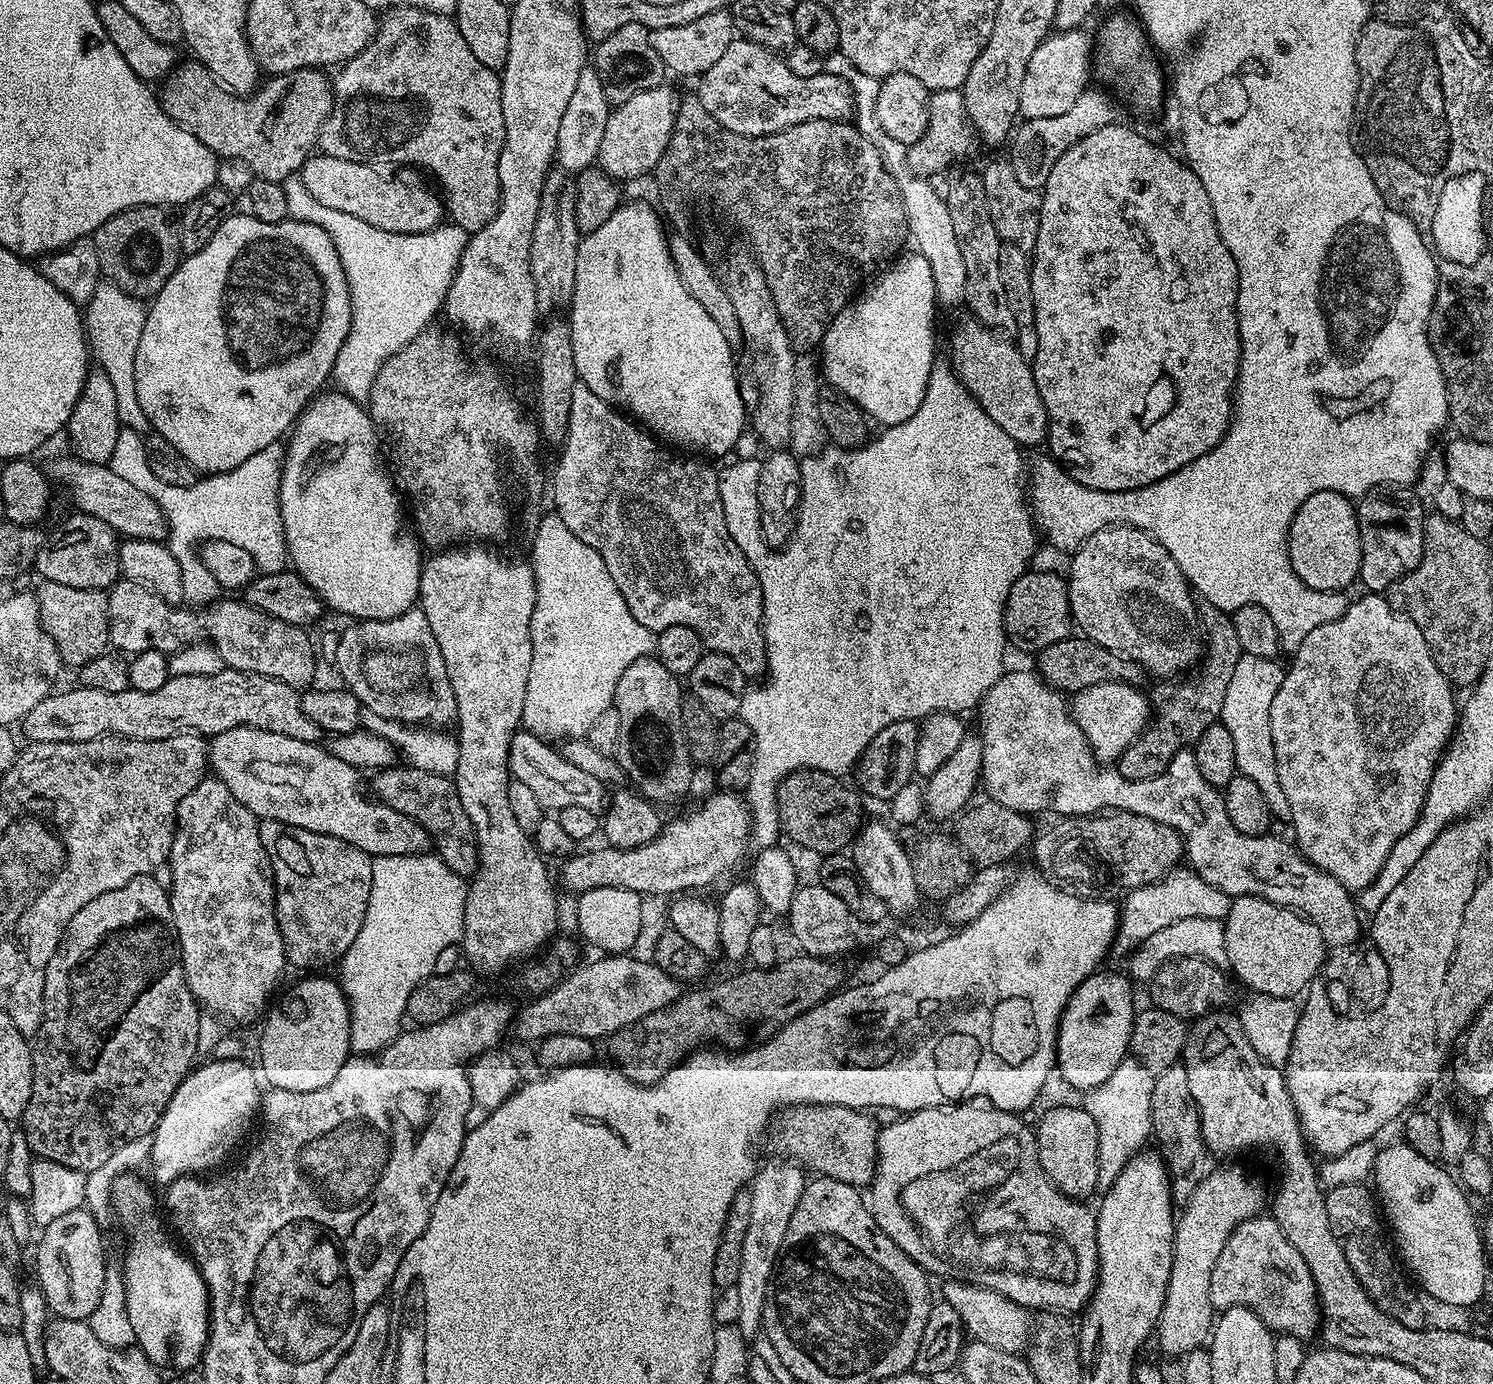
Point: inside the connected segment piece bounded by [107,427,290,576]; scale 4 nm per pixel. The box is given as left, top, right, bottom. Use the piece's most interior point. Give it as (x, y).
(243, 506)

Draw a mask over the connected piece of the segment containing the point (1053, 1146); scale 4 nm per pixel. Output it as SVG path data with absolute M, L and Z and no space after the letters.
M1060 1104L1052 1108L1040 1120L1040 1125L1035 1125L1036 1153L1038 1162L1046 1174L1046 1178L1064 1196L1073 1198L1088 1198L1096 1192L1098 1182L1098 1126L1094 1126L1094 1118L1082 1106L1076 1108L1072 1104Z

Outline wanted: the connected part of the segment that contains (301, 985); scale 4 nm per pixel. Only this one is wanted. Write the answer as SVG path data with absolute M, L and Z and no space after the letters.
M308 974L305 976L308 977L306 977L305 980L298 981L297 984L294 985L293 988L290 989L289 992L286 993L285 996L282 997L281 1000L278 1001L277 1004L273 1006L272 1009L270 1009L271 1007L267 1009L267 1012L269 1011L268 1021L265 1022L264 1029L262 1029L260 1032L260 1068L261 1069L259 1068L259 1071L262 1073L262 1076L263 1076L262 1071L264 1071L265 1078L269 1080L267 1083L271 1085L271 1087L273 1088L281 1088L282 1090L294 1090L295 1092L309 1092L310 1090L318 1090L322 1086L326 1086L330 1082L334 1082L334 1074L338 1074L338 1070L340 1069L340 1067L350 1059L350 1053L352 1052L352 1047L350 1046L350 1015L348 1013L348 1000L347 998L344 997L344 991L340 989L339 983L337 983L335 979L327 980L327 978L324 977L324 974Z

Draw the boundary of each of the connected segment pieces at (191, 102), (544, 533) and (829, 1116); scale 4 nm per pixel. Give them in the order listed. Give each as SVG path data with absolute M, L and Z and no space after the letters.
M191 62L192 64L177 63L172 71L164 77L158 88L158 99L162 110L170 119L178 126L182 126L182 130L186 130L186 134L194 134L194 138L198 138L198 142L202 142L202 146L206 146L217 158L237 159L244 162L252 171L253 177L262 180L278 180L284 181L287 176L295 176L300 171L300 167L308 161L308 157L313 155L314 149L317 147L320 139L320 127L322 122L328 116L328 111L332 108L332 87L329 77L319 68L303 68L302 70L294 70L293 72L282 72L268 78L268 81L261 83L258 90L251 94L237 94L228 91L223 84L218 83L216 79L204 69L204 65L199 62Z
M541 515L531 548L530 567L536 579L536 594L531 615L530 677L521 723L525 731L541 738L584 738L598 714L612 707L613 692L626 666L655 651L656 634L630 614L630 606L626 606L626 598L622 598L618 586L614 586L606 562L572 533L560 516Z
M805 1103L789 1107L787 1112L788 1117L780 1124L780 1144L797 1165L813 1168L816 1176L829 1176L861 1190L876 1179L878 1124L868 1117L871 1115L867 1111L837 1104Z

